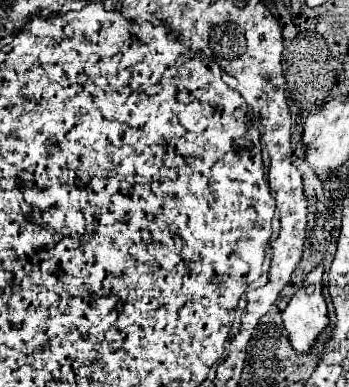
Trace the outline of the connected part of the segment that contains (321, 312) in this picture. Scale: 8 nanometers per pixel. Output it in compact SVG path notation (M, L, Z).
M317 266L311 274L307 274L305 284L297 290L283 312L289 342L299 354L309 354L317 338L329 326L327 304L321 294L321 276L323 266Z

